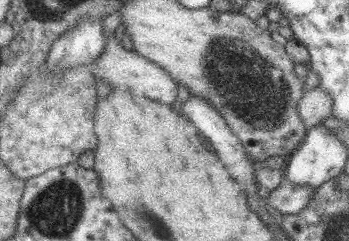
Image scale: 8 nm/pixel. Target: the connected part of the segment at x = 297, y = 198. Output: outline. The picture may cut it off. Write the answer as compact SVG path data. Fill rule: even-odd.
M284 181L278 188L270 191L265 204L277 210L280 215L298 214L314 194L316 187L300 187Z

